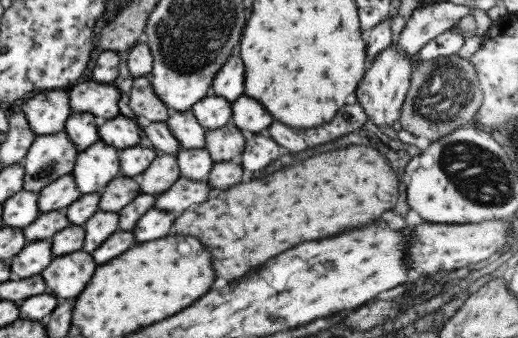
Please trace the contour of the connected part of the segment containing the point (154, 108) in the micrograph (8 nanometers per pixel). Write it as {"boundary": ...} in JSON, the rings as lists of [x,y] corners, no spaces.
{"boundary":[[[144,76],[133,78],[127,105],[144,123],[164,122],[169,115],[167,106],[155,96],[150,80]]]}

